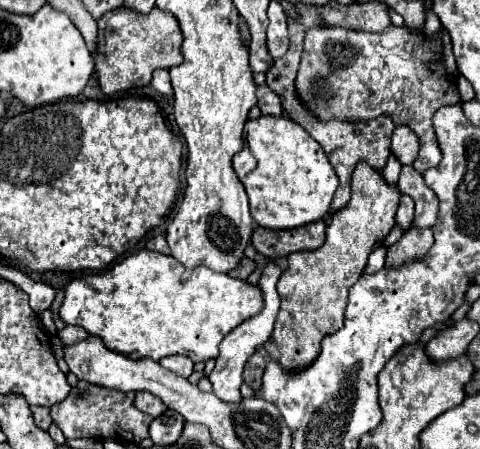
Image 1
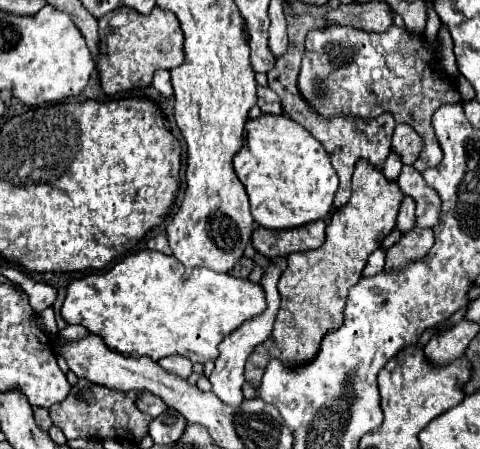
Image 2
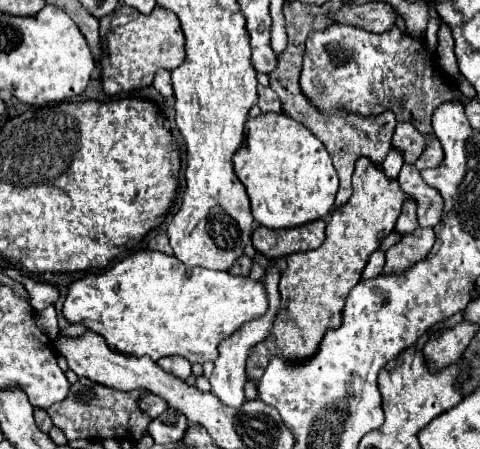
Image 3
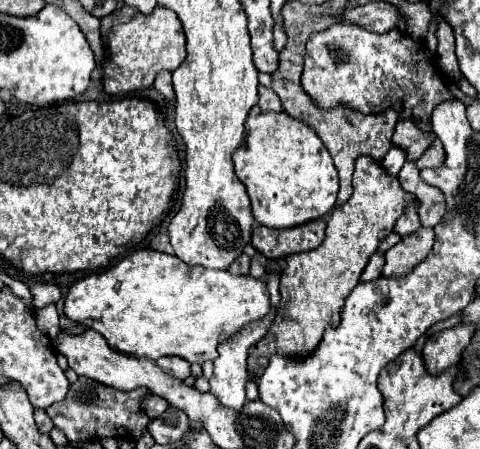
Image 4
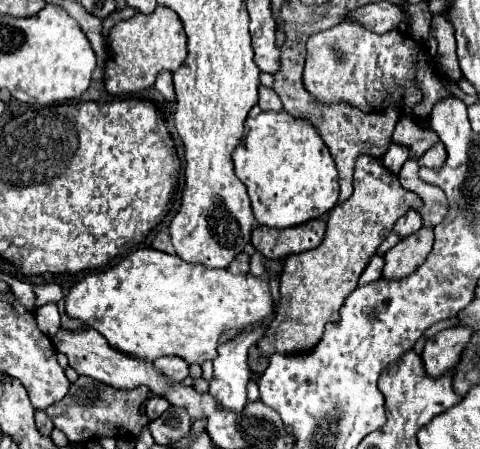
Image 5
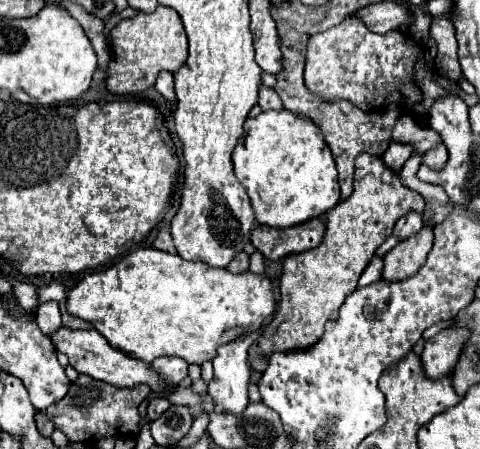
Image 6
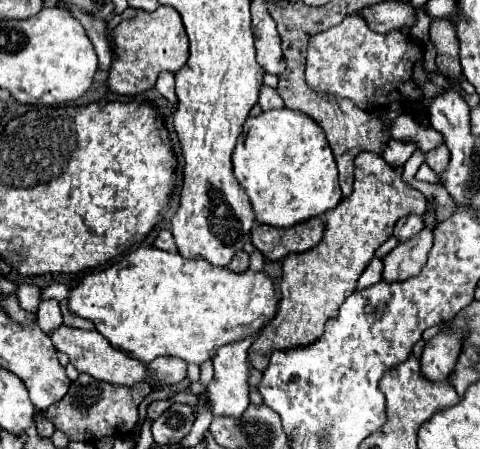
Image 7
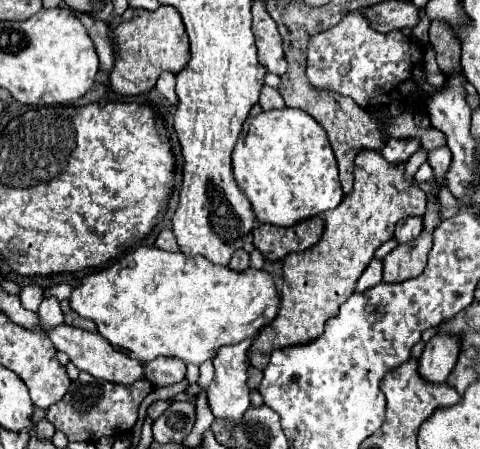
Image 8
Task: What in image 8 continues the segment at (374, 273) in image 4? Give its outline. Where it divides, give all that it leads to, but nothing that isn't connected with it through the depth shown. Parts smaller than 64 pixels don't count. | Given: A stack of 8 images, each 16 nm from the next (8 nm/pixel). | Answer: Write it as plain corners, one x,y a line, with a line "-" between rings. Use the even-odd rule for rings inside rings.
372,260
368,264
368,268
364,270
364,274
358,278
356,290
354,292
366,292
374,286
378,286
382,282
382,262
380,260

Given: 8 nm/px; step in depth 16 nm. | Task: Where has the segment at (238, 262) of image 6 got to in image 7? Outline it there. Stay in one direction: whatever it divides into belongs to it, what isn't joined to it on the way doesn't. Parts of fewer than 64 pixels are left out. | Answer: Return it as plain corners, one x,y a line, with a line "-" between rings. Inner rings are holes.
236,252
236,256
232,258
232,262
228,264
228,268
232,270
232,272
244,272
246,268
248,268
248,264
250,264
250,258
248,258
248,252

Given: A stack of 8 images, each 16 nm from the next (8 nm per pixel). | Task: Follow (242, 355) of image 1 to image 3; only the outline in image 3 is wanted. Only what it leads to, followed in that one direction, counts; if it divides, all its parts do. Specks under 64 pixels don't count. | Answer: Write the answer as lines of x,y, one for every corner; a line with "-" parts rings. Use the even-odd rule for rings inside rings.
270,268
266,270
266,276
264,276
264,284
266,284
266,292
268,292
268,302
270,302
270,308
268,312
258,318
258,320
252,320
248,324
244,324
238,332
234,332
228,340
224,340
218,348
220,356
214,360
214,372
210,376
210,384
212,384
212,394
216,398
222,400
224,406
230,406
230,408
240,408
244,402
246,402
246,396
244,396
244,384
248,382
246,378
246,358
250,354
250,348
256,346
260,340
264,340
272,328
272,322
276,318
276,312
278,312
278,306
280,306
280,292
278,292
278,280
280,280
280,270
276,268

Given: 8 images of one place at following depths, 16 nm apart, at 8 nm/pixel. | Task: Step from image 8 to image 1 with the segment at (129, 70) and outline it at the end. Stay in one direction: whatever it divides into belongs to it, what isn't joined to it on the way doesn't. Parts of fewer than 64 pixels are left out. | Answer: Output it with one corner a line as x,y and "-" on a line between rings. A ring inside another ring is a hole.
154,8
150,14
136,14
136,18
122,28
108,28
104,38
98,38
98,54
94,56
100,88
106,96
124,92
130,88
148,86
152,72
158,68
174,68
182,64
182,32
176,18
170,12

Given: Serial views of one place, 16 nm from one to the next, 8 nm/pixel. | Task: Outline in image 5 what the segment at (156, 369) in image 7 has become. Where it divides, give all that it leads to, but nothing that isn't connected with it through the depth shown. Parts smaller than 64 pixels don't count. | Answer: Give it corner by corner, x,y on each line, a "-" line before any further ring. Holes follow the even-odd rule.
176,356
156,358
154,368
158,368
160,372
164,372
164,376
168,376
170,380
176,380
176,382
182,382
188,376
188,362
182,358
176,358

